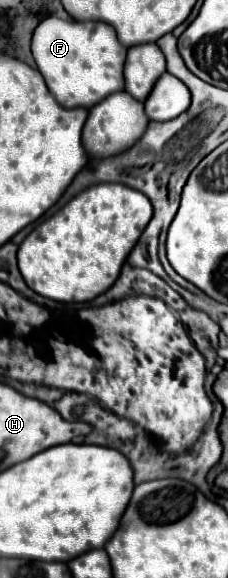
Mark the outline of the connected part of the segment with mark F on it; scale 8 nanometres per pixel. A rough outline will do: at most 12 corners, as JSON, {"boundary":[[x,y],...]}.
{"boundary":[[47,17],[31,53],[67,109],[123,91],[107,23]]}

